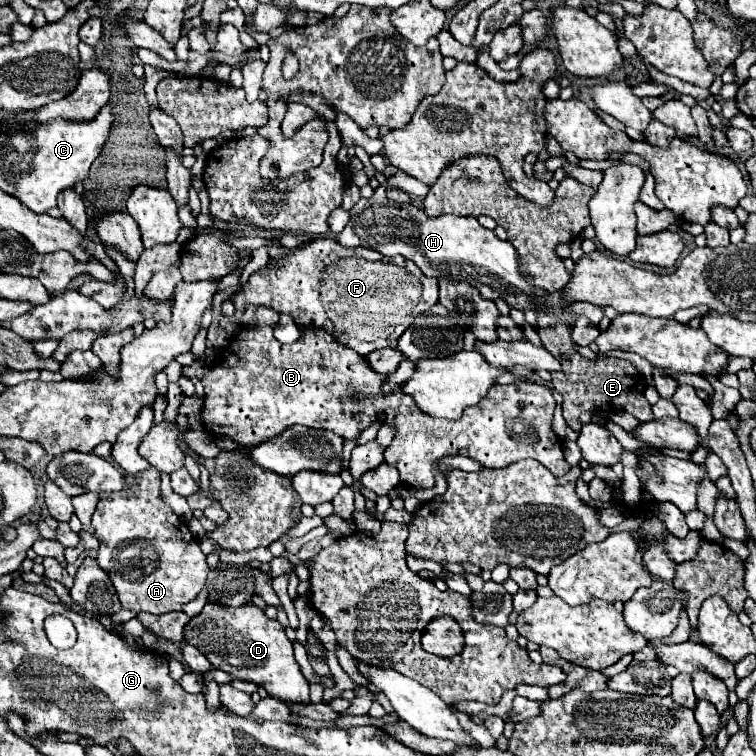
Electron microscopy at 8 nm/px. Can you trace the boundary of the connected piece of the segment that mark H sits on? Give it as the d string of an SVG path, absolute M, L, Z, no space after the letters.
M378 186L372 198L362 198L352 206L350 220L336 238L344 246L372 248L384 256L400 254L412 260L426 276L468 282L478 288L484 298L504 298L510 308L522 312L532 310L548 316L574 316L570 314L570 302L562 296L562 290L546 292L532 286L530 276L520 268L516 248L508 240L500 240L492 230L480 226L476 218L454 214L430 218L414 204L398 204L388 200L384 186Z

